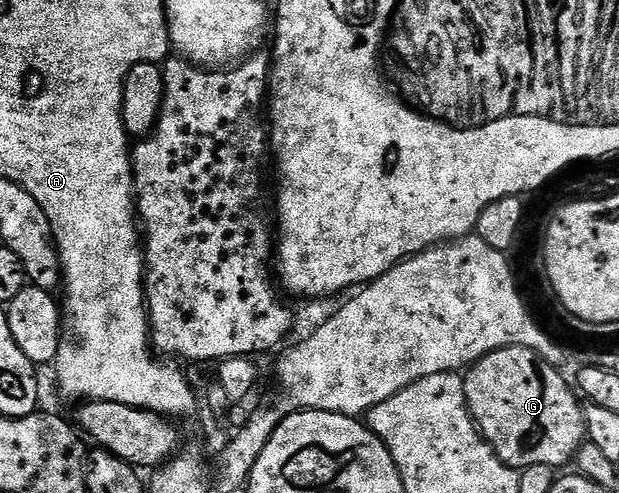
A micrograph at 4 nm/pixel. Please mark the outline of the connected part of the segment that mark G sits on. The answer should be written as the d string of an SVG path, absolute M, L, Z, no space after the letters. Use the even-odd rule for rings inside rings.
M499 348L466 369L463 385L467 409L471 411L475 427L483 433L483 439L497 453L499 460L509 467L522 470L544 464L556 470L562 469L562 464L570 465L574 461L577 450L587 440L584 405L576 389L567 385L566 378L559 371L556 365L545 362L528 348Z

